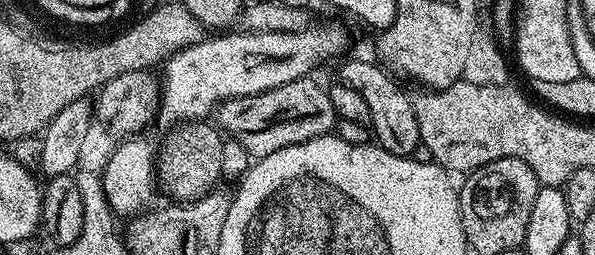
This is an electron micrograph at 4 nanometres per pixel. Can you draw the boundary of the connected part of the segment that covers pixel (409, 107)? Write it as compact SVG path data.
M357 57L354 61L340 62L341 77L340 84L347 87L355 87L369 108L369 119L371 122L371 133L376 144L386 149L391 155L400 157L413 157L416 149L421 145L419 135L419 119L415 119L415 107L413 97L401 90L402 82L390 70L382 67L376 60L364 61Z

